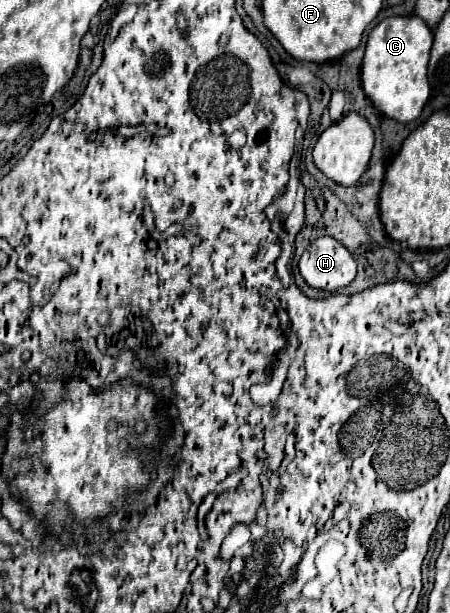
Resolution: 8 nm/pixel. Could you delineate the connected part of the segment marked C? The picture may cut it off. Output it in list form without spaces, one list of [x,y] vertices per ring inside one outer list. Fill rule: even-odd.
[[[417,16],[385,18],[369,32],[361,68],[361,84],[369,102],[381,114],[397,122],[411,122],[421,114],[429,98],[427,62],[431,44],[433,34]]]

